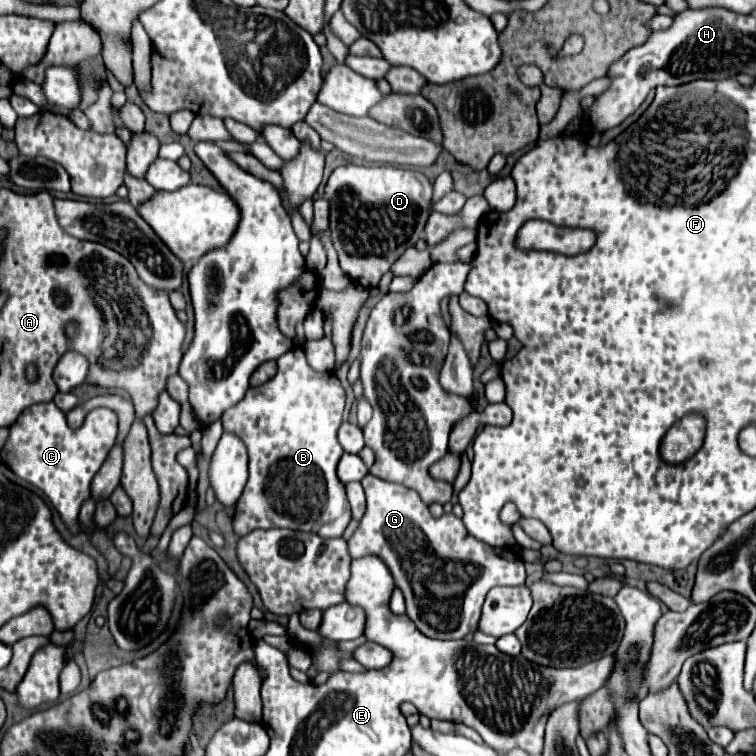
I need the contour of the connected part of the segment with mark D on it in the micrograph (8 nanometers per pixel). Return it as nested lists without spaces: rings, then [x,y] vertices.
[[[344,165],[344,167],[340,167],[340,169],[334,169],[332,175],[330,175],[330,179],[328,179],[328,183],[326,183],[324,195],[326,195],[328,203],[330,203],[330,237],[332,237],[332,243],[334,243],[336,251],[338,251],[338,259],[340,259],[342,271],[344,271],[346,275],[350,275],[350,279],[354,279],[354,281],[360,283],[362,287],[374,289],[374,287],[378,285],[380,277],[394,265],[394,261],[398,261],[400,255],[402,255],[408,247],[414,247],[416,241],[420,239],[422,227],[424,227],[426,221],[428,221],[428,209],[432,209],[432,193],[434,193],[434,189],[432,189],[432,183],[428,181],[428,177],[426,177],[424,173],[412,171],[412,169],[400,169],[400,167],[390,167],[390,165],[386,165],[386,167],[376,167],[376,165],[372,165],[372,167]]]

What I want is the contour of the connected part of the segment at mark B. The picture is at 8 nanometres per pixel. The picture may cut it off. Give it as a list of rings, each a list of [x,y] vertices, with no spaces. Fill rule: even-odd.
[[[292,347],[278,359],[278,373],[260,387],[250,387],[240,403],[224,411],[222,425],[242,437],[250,455],[250,477],[242,497],[236,503],[234,531],[246,535],[254,529],[286,527],[316,533],[324,539],[340,537],[350,523],[350,507],[344,491],[344,483],[336,475],[336,465],[344,455],[336,435],[344,415],[344,387],[340,379],[328,371],[316,371],[308,365],[304,349]]]

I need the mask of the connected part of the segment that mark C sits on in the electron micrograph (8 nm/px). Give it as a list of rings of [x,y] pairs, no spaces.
[[[40,403],[28,407],[20,419],[10,427],[4,443],[8,467],[24,481],[38,487],[60,513],[66,529],[78,535],[78,513],[84,501],[92,497],[92,477],[104,463],[104,457],[116,443],[118,417],[110,409],[92,409],[80,429],[70,429],[64,413],[54,403]]]

